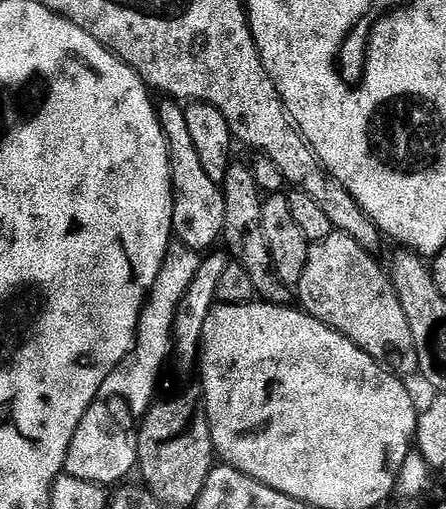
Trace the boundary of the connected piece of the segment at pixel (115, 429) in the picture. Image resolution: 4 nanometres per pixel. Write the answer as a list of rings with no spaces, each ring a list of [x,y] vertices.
[[[95,401],[80,417],[80,425],[76,425],[76,433],[72,433],[72,441],[66,454],[65,474],[99,485],[121,484],[138,466],[138,440],[135,432],[130,431],[118,420],[118,415],[106,401]]]

